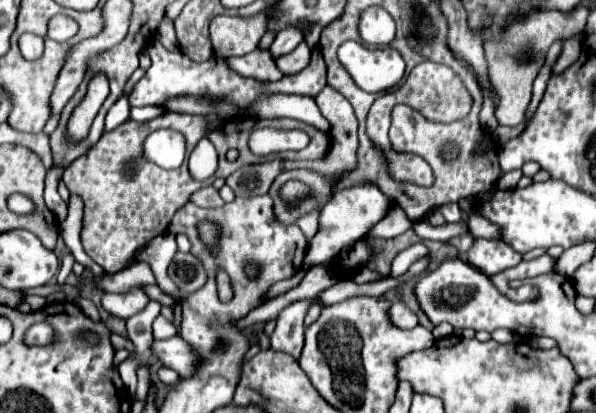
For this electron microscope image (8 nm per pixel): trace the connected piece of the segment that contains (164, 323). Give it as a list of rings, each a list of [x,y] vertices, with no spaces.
[[[159,315],[155,321],[153,321],[153,337],[155,339],[167,339],[167,337],[175,337],[177,335],[177,329],[173,323],[169,323],[163,315]]]

